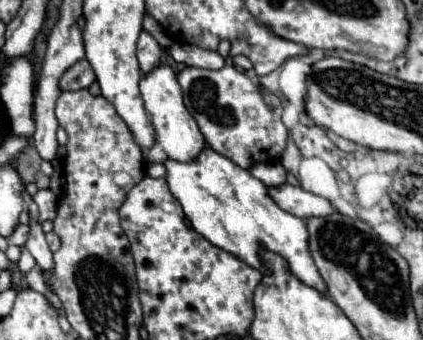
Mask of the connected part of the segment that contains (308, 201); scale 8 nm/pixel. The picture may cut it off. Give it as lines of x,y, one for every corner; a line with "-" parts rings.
283,182
279,186
269,186
267,194
275,200
275,204
279,204
279,208
283,208
299,218
329,216
329,214
337,212
329,200
311,194
311,192
303,190
301,186
291,186
287,182

